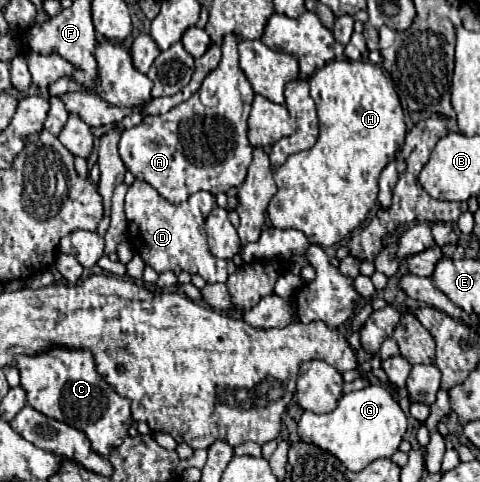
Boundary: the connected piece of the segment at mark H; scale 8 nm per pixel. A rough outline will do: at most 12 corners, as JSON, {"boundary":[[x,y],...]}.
{"boundary":[[310,76],[320,136],[274,170],[268,218],[334,246],[404,144],[393,81]]}

